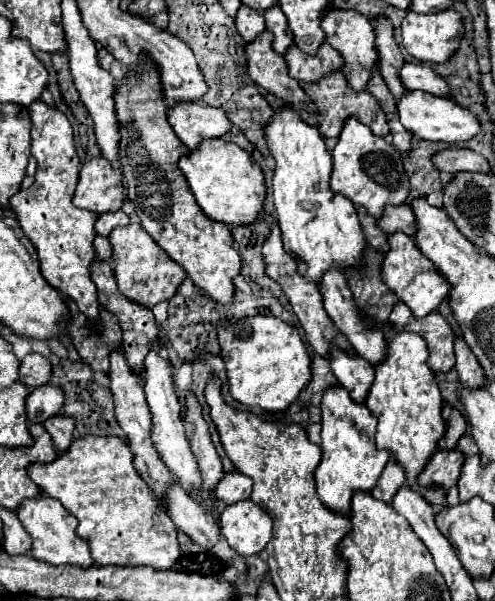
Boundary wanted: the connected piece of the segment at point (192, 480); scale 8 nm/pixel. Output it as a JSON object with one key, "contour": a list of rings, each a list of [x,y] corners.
{"contour":[[[150,351],[150,355],[146,357],[146,369],[144,369],[142,377],[144,377],[146,401],[148,401],[148,407],[152,411],[152,423],[154,423],[152,439],[154,439],[158,453],[162,455],[164,463],[170,467],[170,471],[174,471],[174,475],[178,475],[180,487],[190,491],[190,489],[198,487],[200,471],[198,471],[198,463],[190,451],[190,445],[186,441],[184,423],[180,421],[180,403],[178,403],[178,397],[176,397],[174,387],[172,387],[172,375],[174,375],[172,363],[168,359],[160,357],[156,351]]]}

